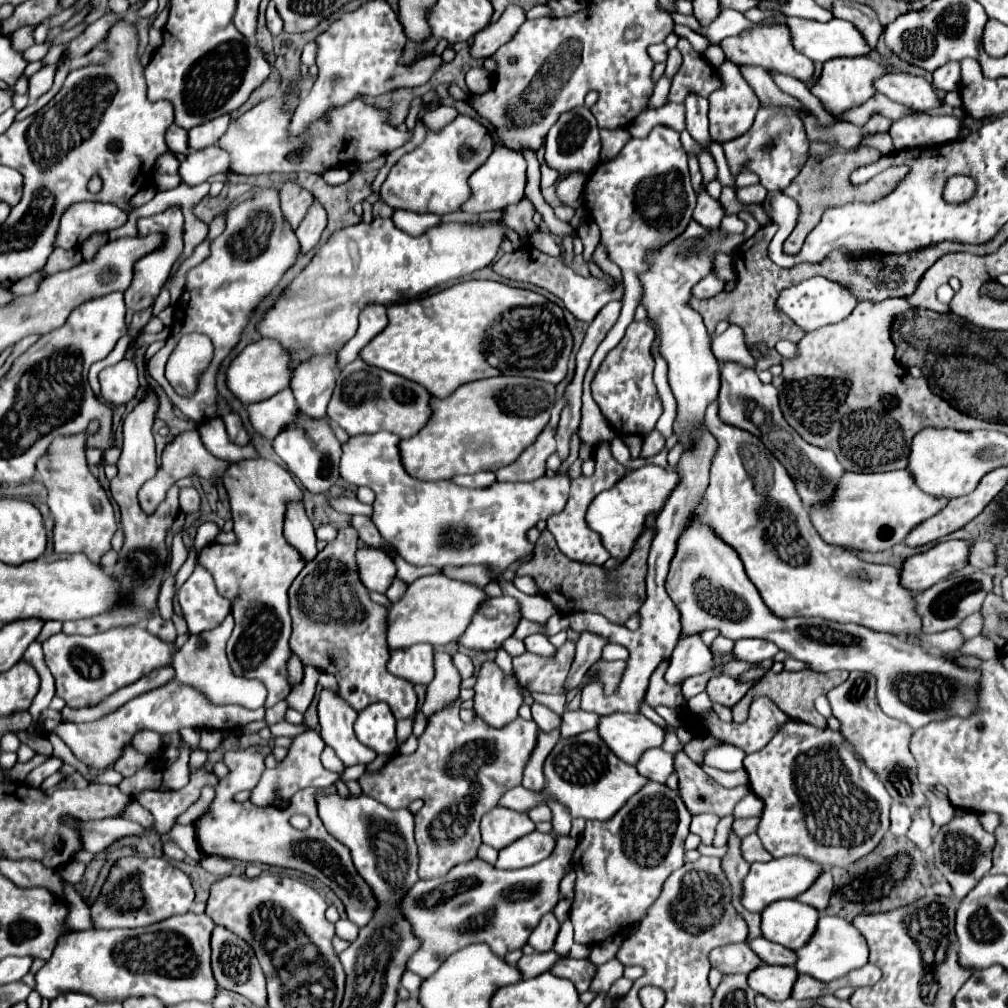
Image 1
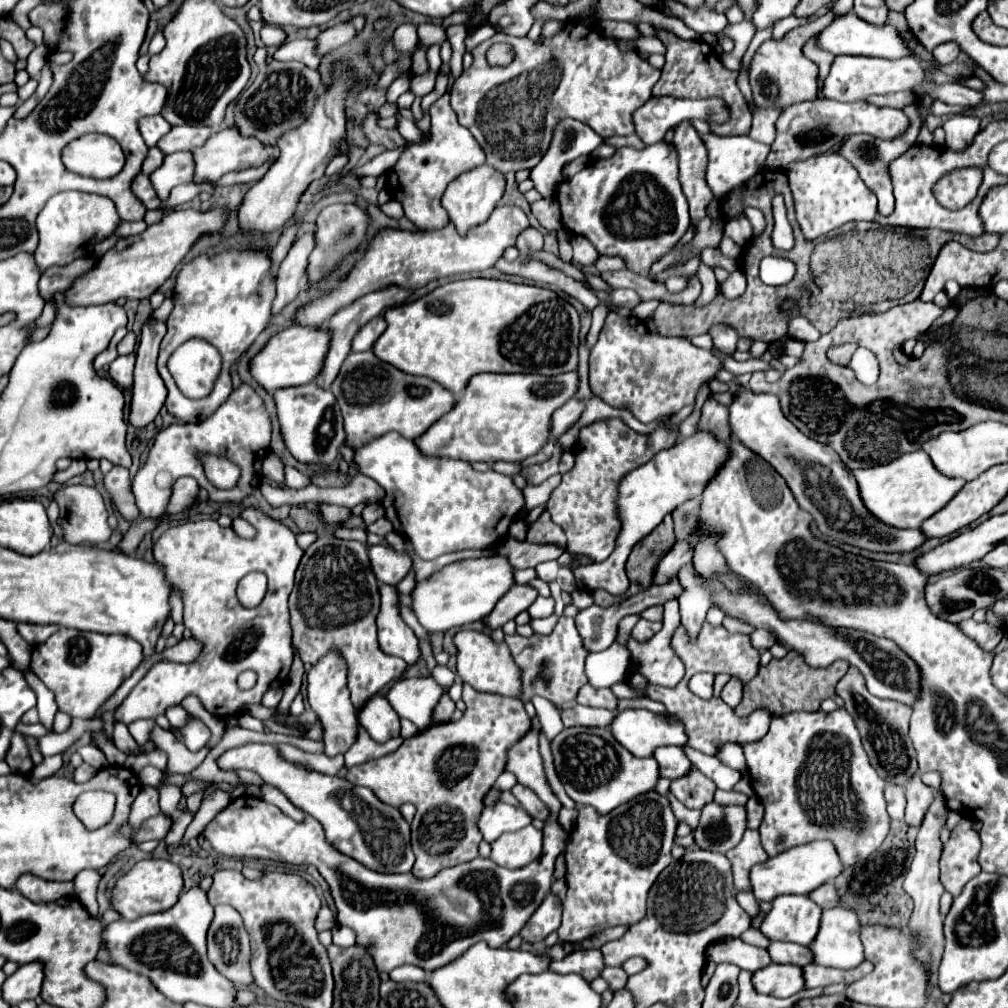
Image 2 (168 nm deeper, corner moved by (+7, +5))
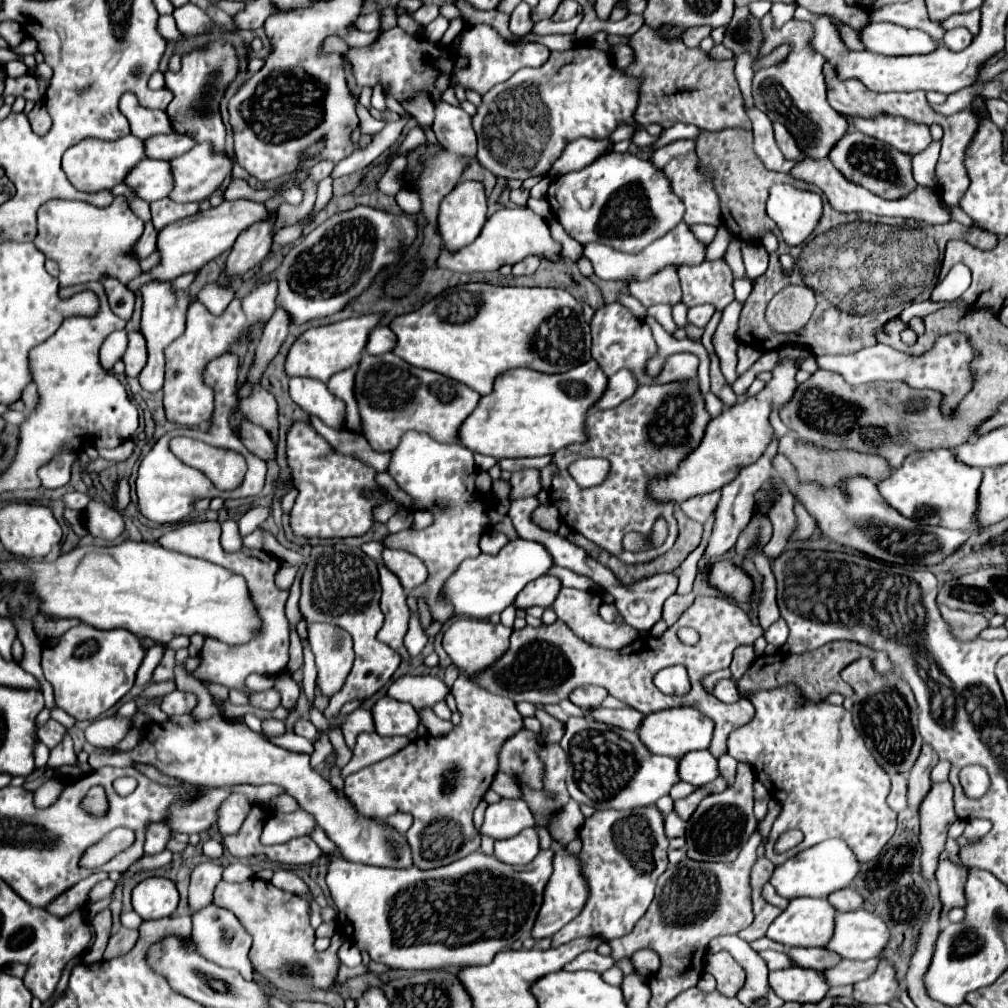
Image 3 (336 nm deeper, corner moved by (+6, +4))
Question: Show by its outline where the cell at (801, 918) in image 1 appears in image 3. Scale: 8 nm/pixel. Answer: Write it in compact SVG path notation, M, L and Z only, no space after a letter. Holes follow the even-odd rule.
M798 897L792 899L788 909L784 909L782 915L772 921L766 937L782 943L784 947L826 947L834 933L834 915L836 909L826 899Z

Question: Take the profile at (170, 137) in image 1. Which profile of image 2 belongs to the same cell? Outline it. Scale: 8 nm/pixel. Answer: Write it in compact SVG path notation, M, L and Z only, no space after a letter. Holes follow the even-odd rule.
M149 116L149 118L143 118L139 122L139 130L141 130L141 136L145 140L145 144L151 148L151 146L157 146L157 142L171 130L171 126L167 124L167 120L163 116Z

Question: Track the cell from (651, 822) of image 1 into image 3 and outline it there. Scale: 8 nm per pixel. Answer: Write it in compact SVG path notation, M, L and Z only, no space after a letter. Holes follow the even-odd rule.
M650 805L642 809L632 811L596 811L592 817L588 817L580 829L582 837L582 871L586 873L588 885L590 885L590 899L584 905L582 913L564 925L558 933L552 937L552 947L558 947L562 943L568 943L578 937L622 937L634 929L638 919L646 913L648 905L654 899L654 887L658 877L668 867L668 839L664 835L664 821L662 813Z

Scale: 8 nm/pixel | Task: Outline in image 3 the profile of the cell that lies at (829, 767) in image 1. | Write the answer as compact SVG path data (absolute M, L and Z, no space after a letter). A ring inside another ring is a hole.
M784 683L782 687L758 691L752 695L740 693L740 697L748 699L756 707L756 715L750 725L744 725L742 729L730 733L728 753L736 761L748 761L756 771L756 779L762 781L770 795L782 803L782 813L776 819L770 833L770 841L766 845L766 857L774 865L782 865L800 851L810 849L824 839L838 837L848 843L860 863L874 859L896 831L896 813L886 803L886 797L890 793L890 777L874 761L874 755L866 749L862 737L858 735L852 723L852 713L828 701L806 701L802 691L794 683ZM790 829L800 829L804 833L804 841L790 851L776 853L774 843L782 833Z

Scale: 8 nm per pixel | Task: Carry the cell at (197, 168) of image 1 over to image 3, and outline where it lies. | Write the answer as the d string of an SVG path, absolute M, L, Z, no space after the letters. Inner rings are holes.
M142 159L124 181L136 197L152 203L156 199L168 197L172 191L172 173L170 163L166 161L154 161L154 159Z

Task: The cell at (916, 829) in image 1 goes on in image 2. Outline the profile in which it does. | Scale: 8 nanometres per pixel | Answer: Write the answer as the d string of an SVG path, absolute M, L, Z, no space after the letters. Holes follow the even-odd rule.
M915 774L907 784L905 784L907 792L907 808L905 808L905 824L919 828L921 820L925 816L925 812L929 810L929 804L933 804L935 800L935 788L927 786L921 782L919 774Z

